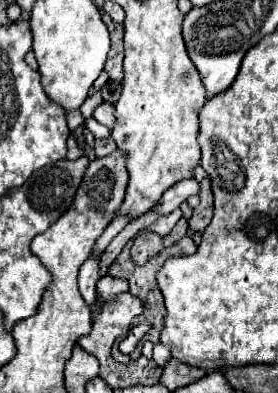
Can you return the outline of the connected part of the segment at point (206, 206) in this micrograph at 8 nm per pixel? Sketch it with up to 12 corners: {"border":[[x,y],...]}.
{"border":[[210,180],[200,182],[200,204],[194,208],[188,226],[202,232],[214,210]]}

